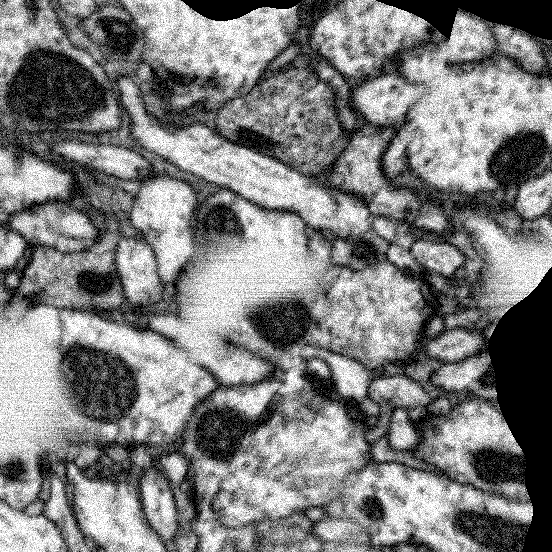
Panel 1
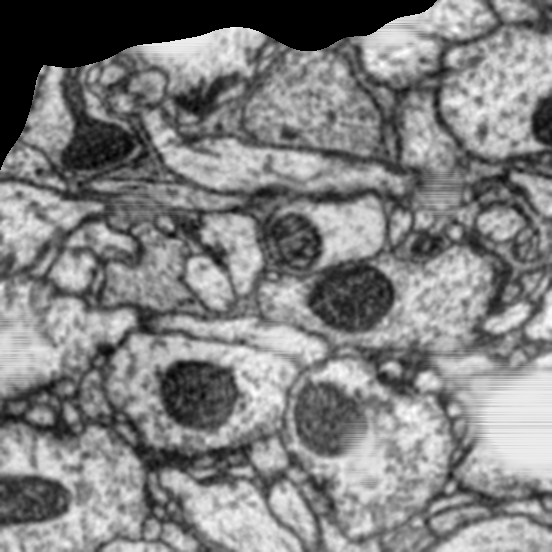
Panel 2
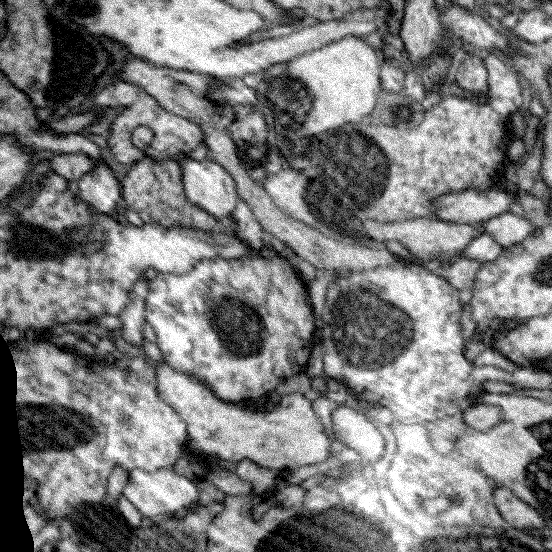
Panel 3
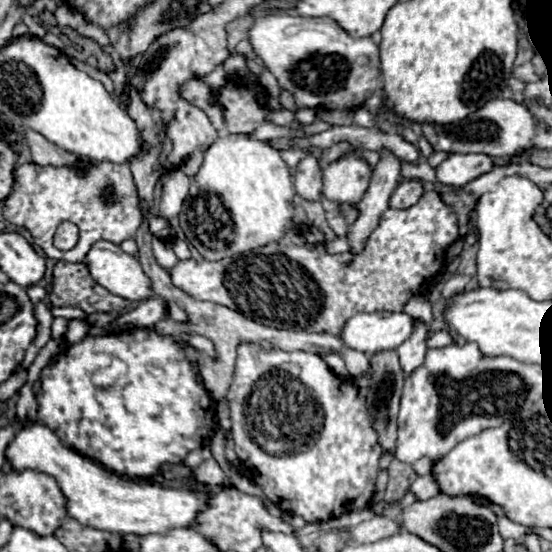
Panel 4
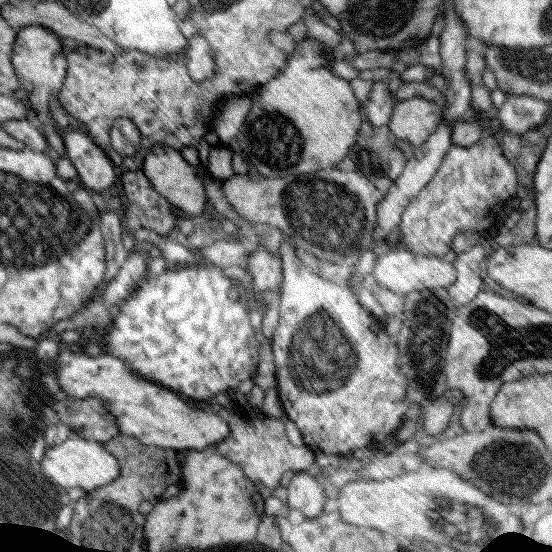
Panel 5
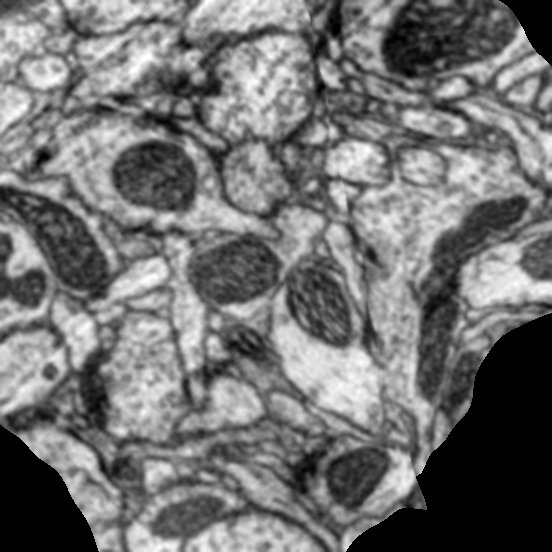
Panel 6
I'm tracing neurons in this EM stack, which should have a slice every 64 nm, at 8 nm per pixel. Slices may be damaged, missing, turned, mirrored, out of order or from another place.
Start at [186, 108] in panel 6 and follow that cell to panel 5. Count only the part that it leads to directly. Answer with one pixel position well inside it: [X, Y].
[257, 395]

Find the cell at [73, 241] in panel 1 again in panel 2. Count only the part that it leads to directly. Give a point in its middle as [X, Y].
[95, 234]

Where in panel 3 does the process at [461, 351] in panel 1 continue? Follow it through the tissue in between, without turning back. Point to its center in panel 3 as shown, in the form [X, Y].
[462, 207]

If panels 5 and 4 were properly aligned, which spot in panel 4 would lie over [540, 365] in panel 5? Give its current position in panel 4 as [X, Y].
[483, 423]

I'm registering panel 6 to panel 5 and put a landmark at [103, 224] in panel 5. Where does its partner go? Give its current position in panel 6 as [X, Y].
[376, 80]

